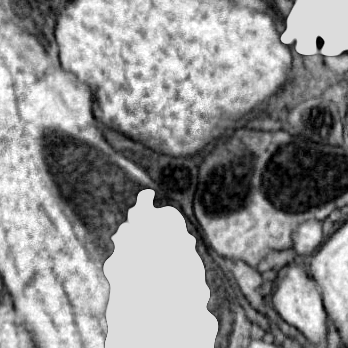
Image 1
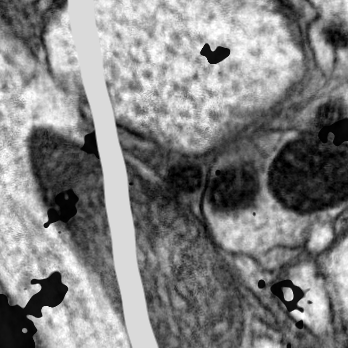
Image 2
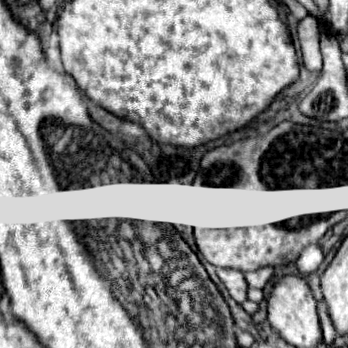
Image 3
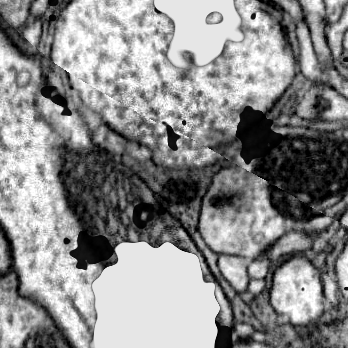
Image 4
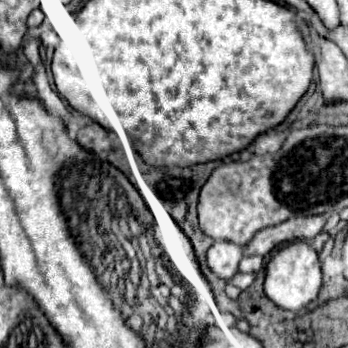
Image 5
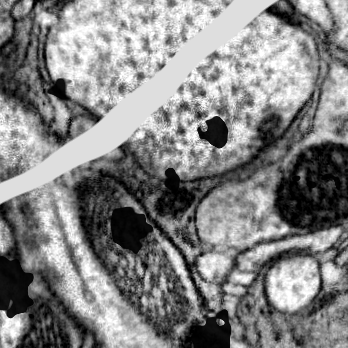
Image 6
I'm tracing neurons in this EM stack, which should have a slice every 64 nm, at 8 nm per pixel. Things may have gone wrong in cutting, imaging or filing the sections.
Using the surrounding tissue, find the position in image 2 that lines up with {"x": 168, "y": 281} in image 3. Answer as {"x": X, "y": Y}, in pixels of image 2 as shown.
{"x": 178, "y": 273}

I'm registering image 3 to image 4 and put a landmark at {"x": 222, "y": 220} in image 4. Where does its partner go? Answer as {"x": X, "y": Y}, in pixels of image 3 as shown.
{"x": 215, "y": 234}

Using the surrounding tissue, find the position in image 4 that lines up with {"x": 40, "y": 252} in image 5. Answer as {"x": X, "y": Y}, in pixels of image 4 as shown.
{"x": 57, "y": 251}

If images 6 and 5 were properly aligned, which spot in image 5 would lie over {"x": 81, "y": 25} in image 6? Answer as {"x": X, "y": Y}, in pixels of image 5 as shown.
{"x": 99, "y": 30}

